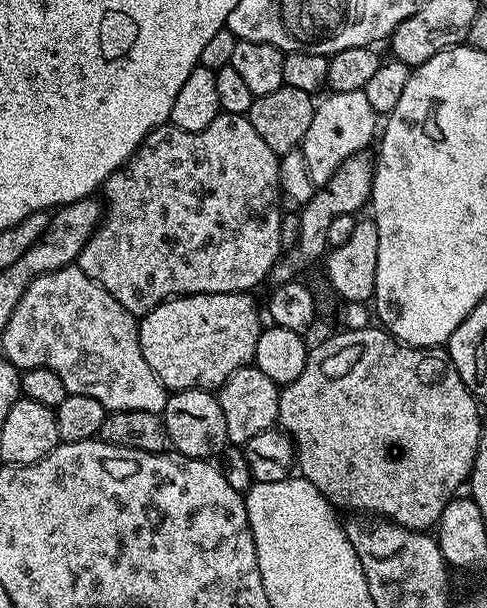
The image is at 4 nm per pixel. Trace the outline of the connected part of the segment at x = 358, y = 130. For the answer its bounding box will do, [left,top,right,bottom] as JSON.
[299,91,379,186]

